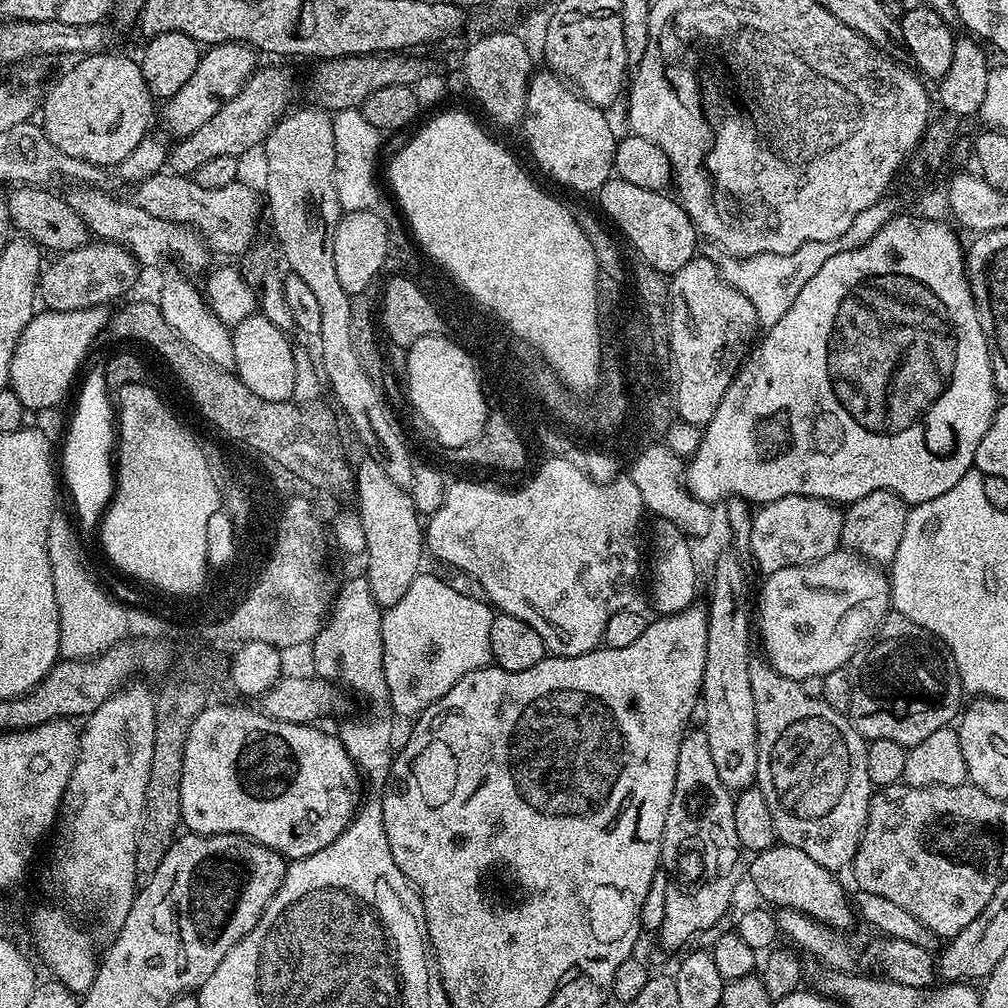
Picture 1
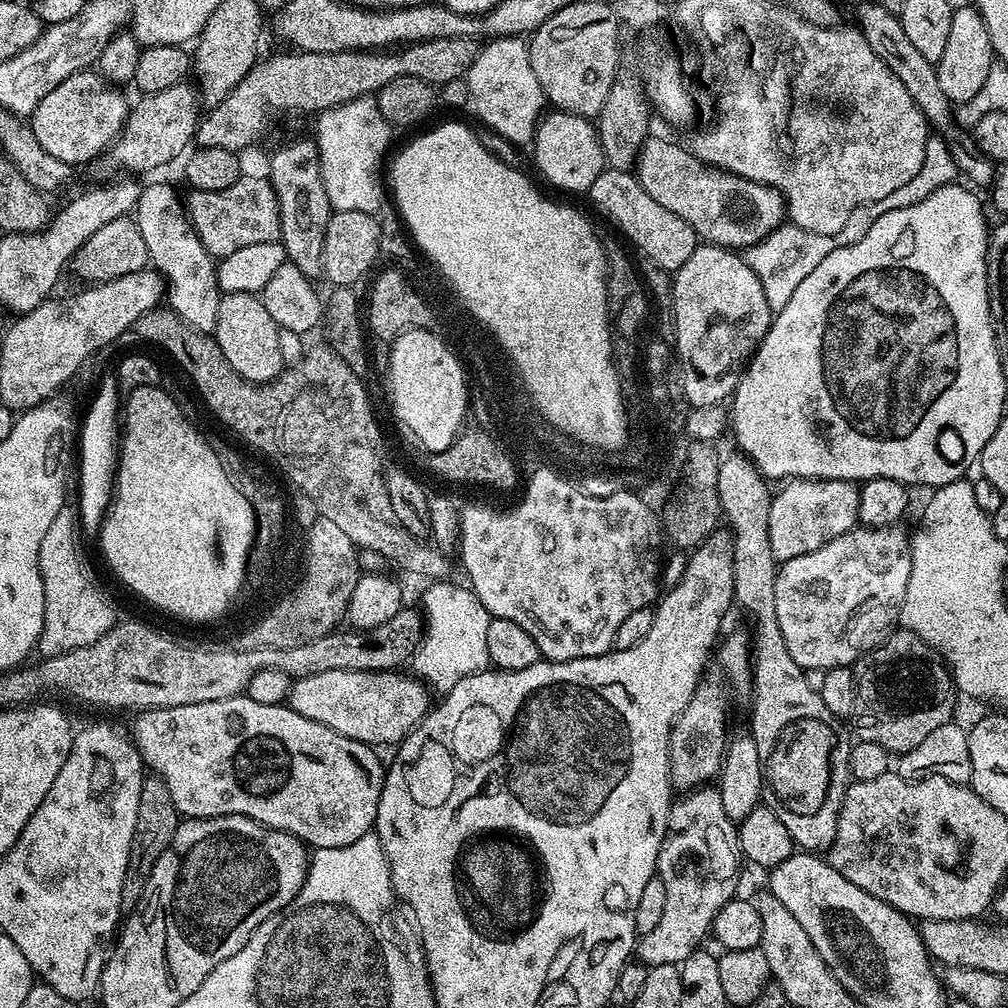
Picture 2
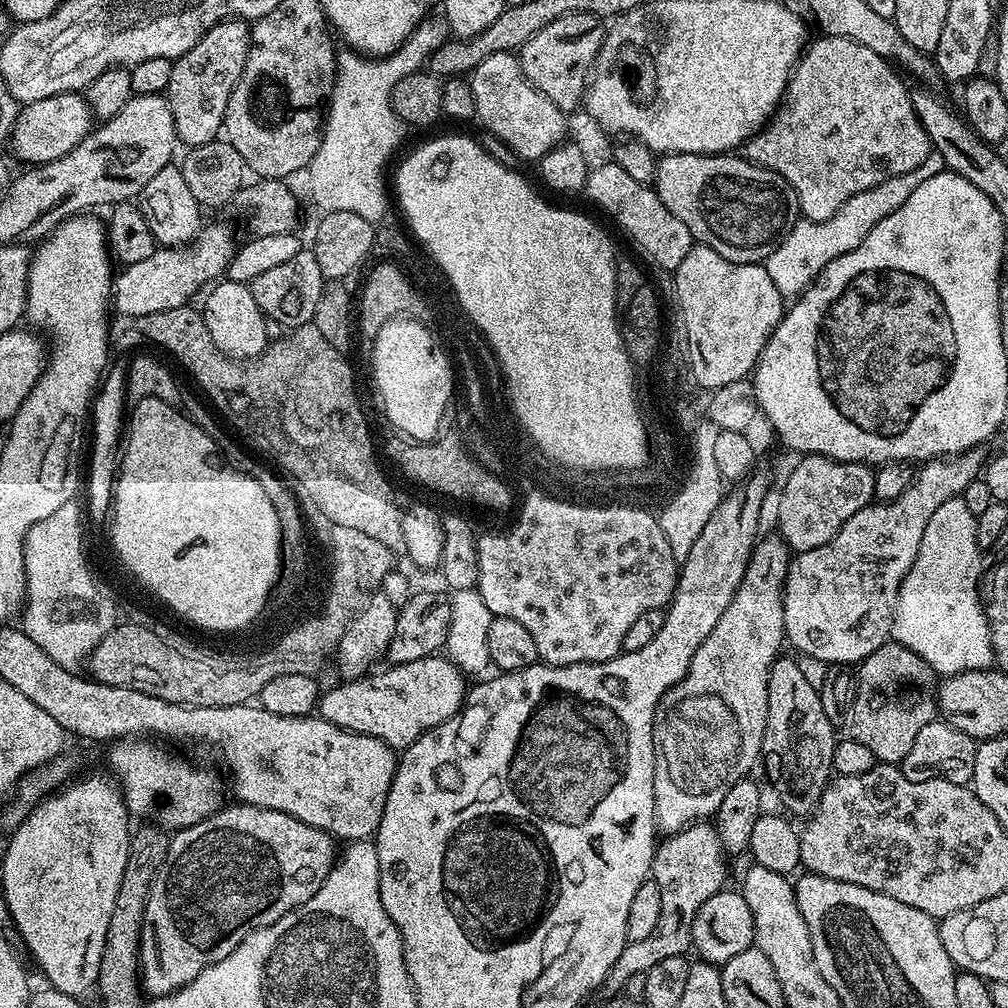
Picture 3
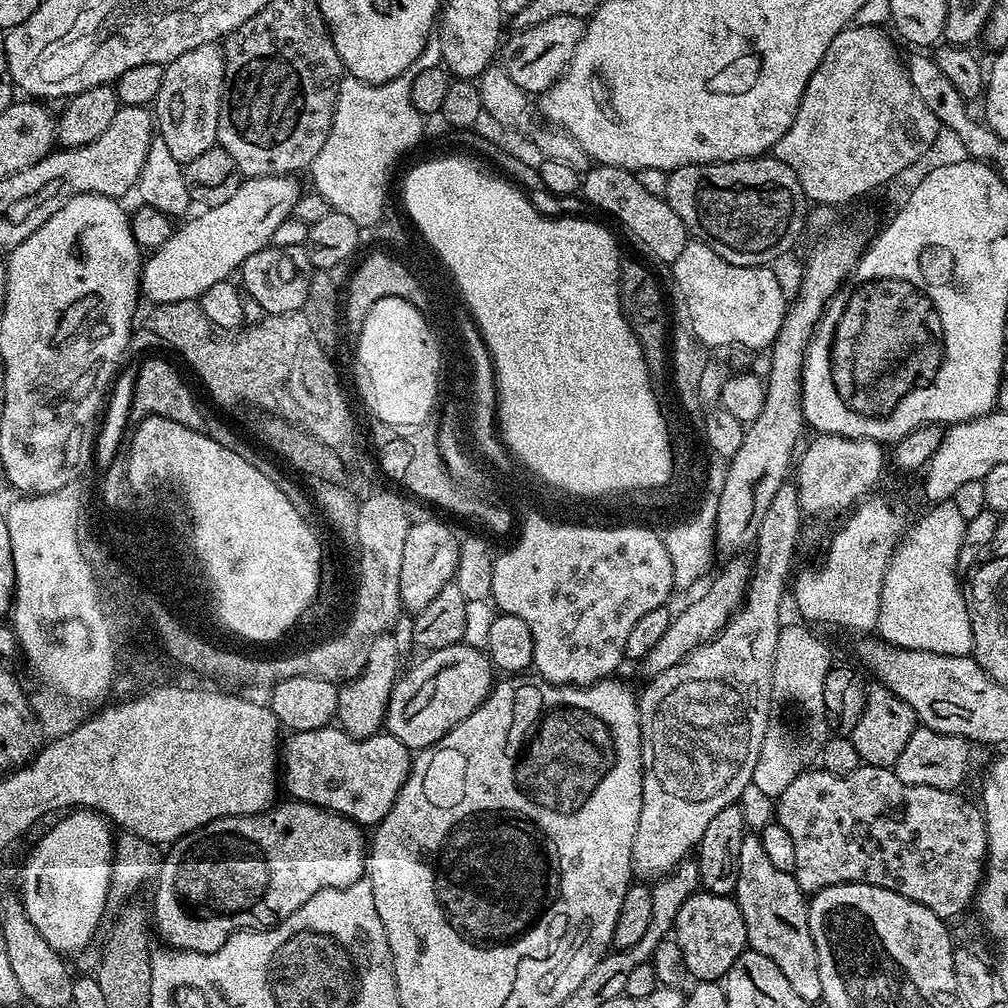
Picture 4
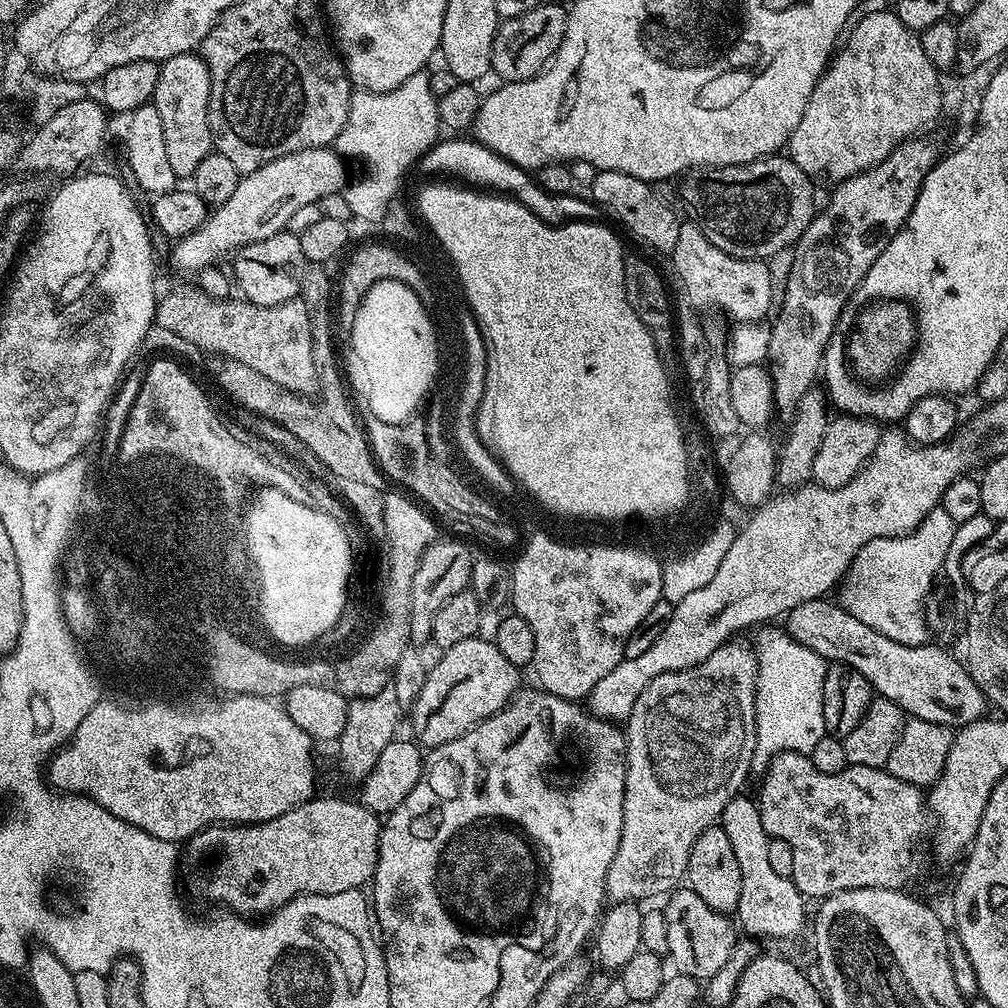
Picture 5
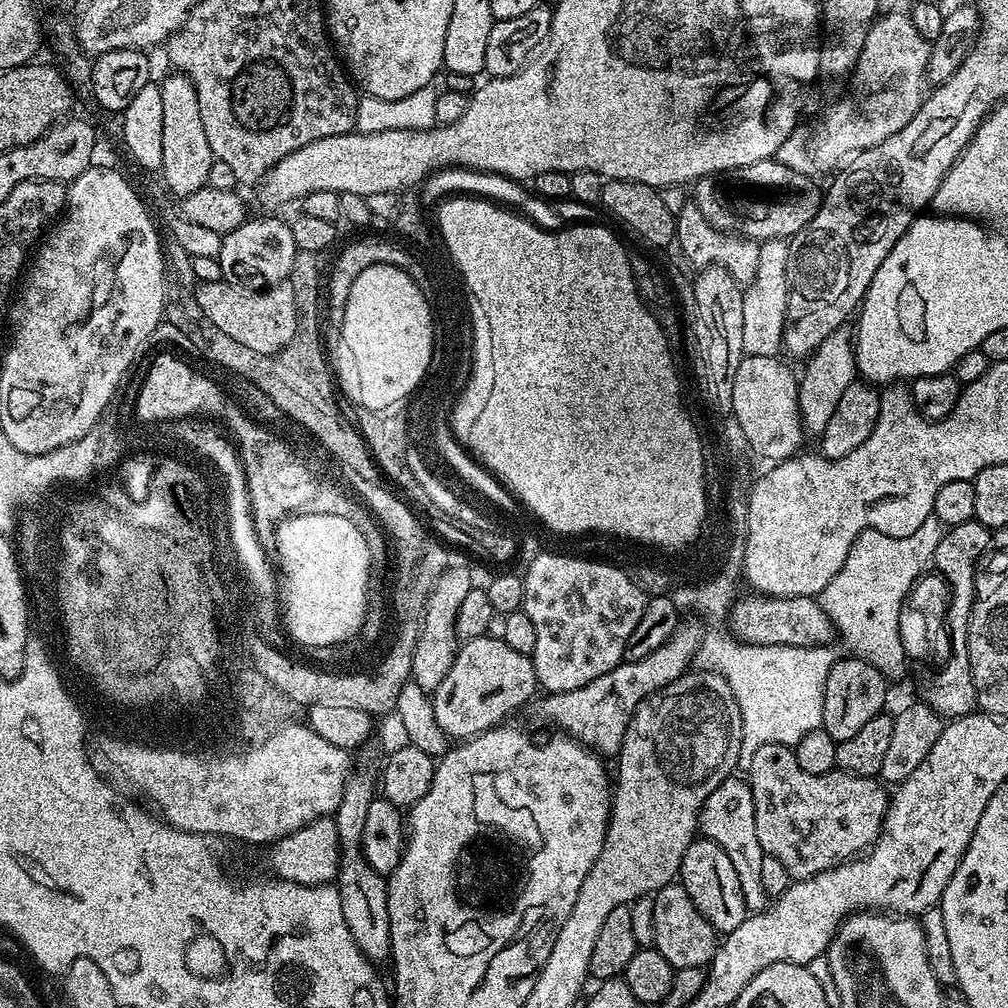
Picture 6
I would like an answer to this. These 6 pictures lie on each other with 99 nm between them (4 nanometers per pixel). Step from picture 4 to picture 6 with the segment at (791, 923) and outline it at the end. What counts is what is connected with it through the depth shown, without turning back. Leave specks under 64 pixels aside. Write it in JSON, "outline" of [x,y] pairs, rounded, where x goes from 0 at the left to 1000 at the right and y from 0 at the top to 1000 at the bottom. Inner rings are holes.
{"outline":[[[723,772],[718,774],[700,792],[694,801],[694,816],[692,825],[699,833],[712,835],[724,855],[728,855],[728,864],[732,867],[732,879],[736,879],[736,891],[740,895],[743,906],[756,905],[762,900],[764,890],[756,875],[756,835],[752,835],[752,822],[748,820],[748,792],[741,773]]]}

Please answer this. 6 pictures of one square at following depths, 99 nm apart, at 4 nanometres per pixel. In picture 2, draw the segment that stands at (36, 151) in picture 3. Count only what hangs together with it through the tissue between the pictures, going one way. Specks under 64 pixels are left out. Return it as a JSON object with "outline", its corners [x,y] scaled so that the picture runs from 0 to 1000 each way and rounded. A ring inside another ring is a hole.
{"outline":[[[95,69],[74,71],[69,73],[69,77],[65,77],[65,81],[58,81],[58,85],[54,85],[54,89],[50,89],[50,93],[46,93],[46,97],[38,101],[30,116],[30,126],[34,137],[38,137],[38,145],[42,145],[42,149],[46,149],[46,153],[56,159],[72,165],[87,163],[94,155],[102,156],[115,142],[123,129],[123,122],[127,120],[129,102],[127,103],[126,97],[118,90],[122,91],[118,86],[109,85],[108,80]]]}

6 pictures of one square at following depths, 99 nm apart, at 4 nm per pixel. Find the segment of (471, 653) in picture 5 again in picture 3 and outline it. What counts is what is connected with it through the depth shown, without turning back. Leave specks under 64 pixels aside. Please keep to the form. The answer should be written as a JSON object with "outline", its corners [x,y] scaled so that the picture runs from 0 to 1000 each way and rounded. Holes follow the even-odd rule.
{"outline":[[[434,649],[415,653],[415,657],[403,657],[402,659],[390,659],[382,662],[382,667],[376,665],[359,671],[355,675],[341,675],[333,679],[329,684],[318,689],[315,699],[315,708],[323,716],[327,716],[336,722],[344,722],[347,726],[363,728],[383,736],[390,744],[400,744],[408,740],[414,732],[428,722],[433,722],[438,716],[452,709],[462,698],[462,675],[461,668],[456,662],[445,655],[443,650]]]}

